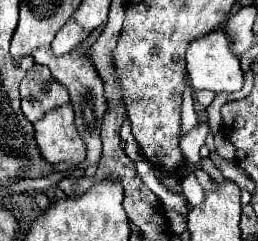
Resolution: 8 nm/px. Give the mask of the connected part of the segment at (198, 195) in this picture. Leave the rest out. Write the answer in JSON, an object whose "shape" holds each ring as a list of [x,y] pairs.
{"shape":[[[193,173],[185,175],[185,179],[183,179],[183,193],[185,193],[185,197],[187,197],[191,207],[201,205],[201,201],[203,201],[203,187],[201,187],[201,183],[197,181],[197,177]]]}

